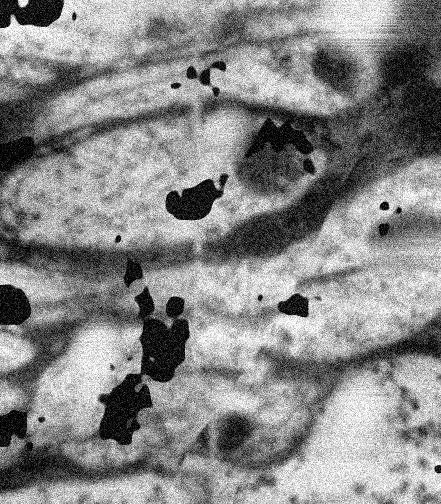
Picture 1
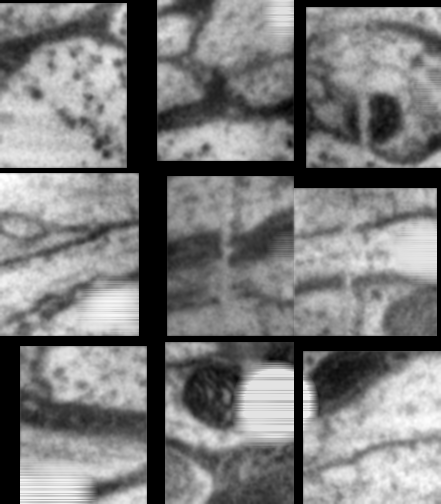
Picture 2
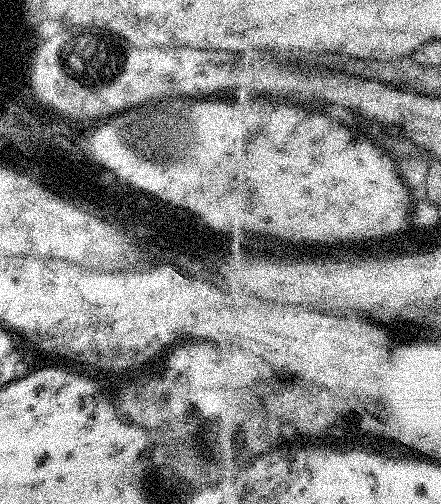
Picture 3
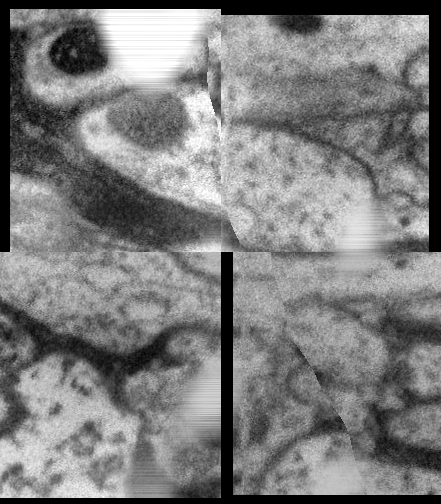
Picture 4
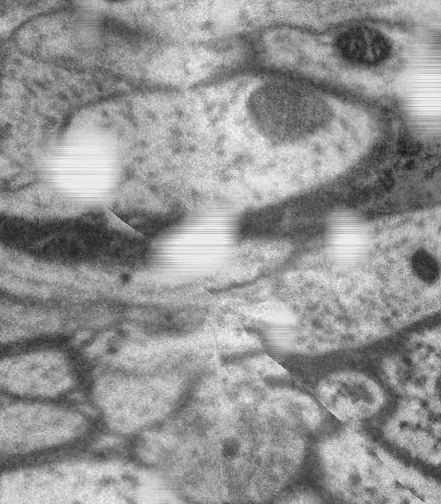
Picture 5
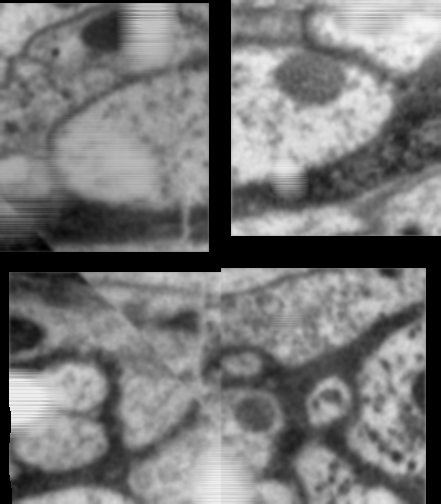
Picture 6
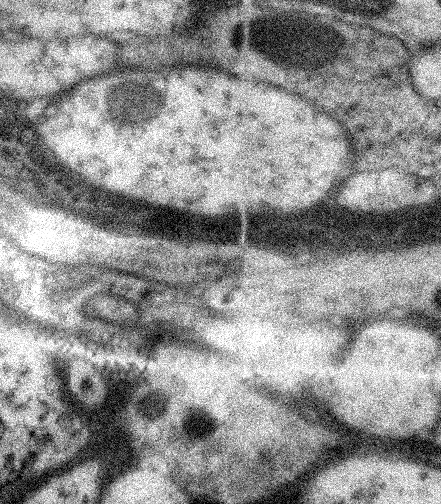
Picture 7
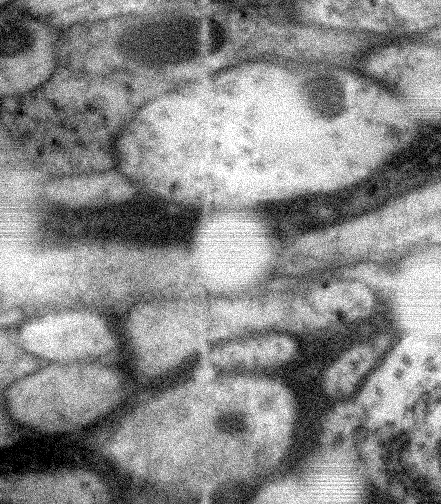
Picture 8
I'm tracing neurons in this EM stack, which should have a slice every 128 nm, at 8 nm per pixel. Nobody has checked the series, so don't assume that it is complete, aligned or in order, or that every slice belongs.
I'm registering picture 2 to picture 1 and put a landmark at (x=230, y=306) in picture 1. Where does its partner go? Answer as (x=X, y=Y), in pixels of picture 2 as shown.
(x=258, y=300)

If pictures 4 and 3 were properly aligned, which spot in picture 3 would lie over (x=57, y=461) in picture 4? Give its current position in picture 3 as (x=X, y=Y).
(x=51, y=482)

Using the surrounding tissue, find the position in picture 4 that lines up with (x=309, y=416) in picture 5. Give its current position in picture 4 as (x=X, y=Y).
(x=139, y=393)

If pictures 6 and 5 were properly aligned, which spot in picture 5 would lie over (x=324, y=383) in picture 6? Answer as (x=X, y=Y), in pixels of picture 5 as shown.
(x=336, y=371)

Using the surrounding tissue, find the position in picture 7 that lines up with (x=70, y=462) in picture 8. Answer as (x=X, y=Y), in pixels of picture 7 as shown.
(x=361, y=461)

